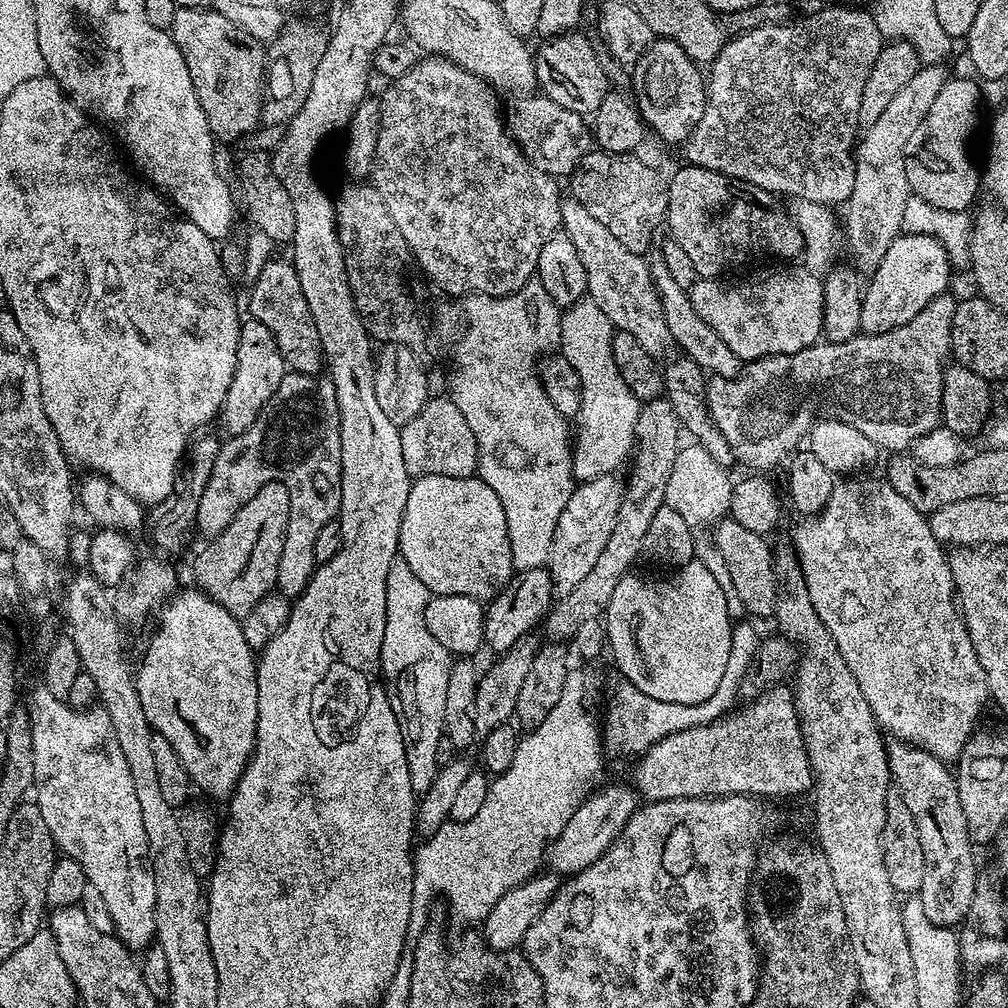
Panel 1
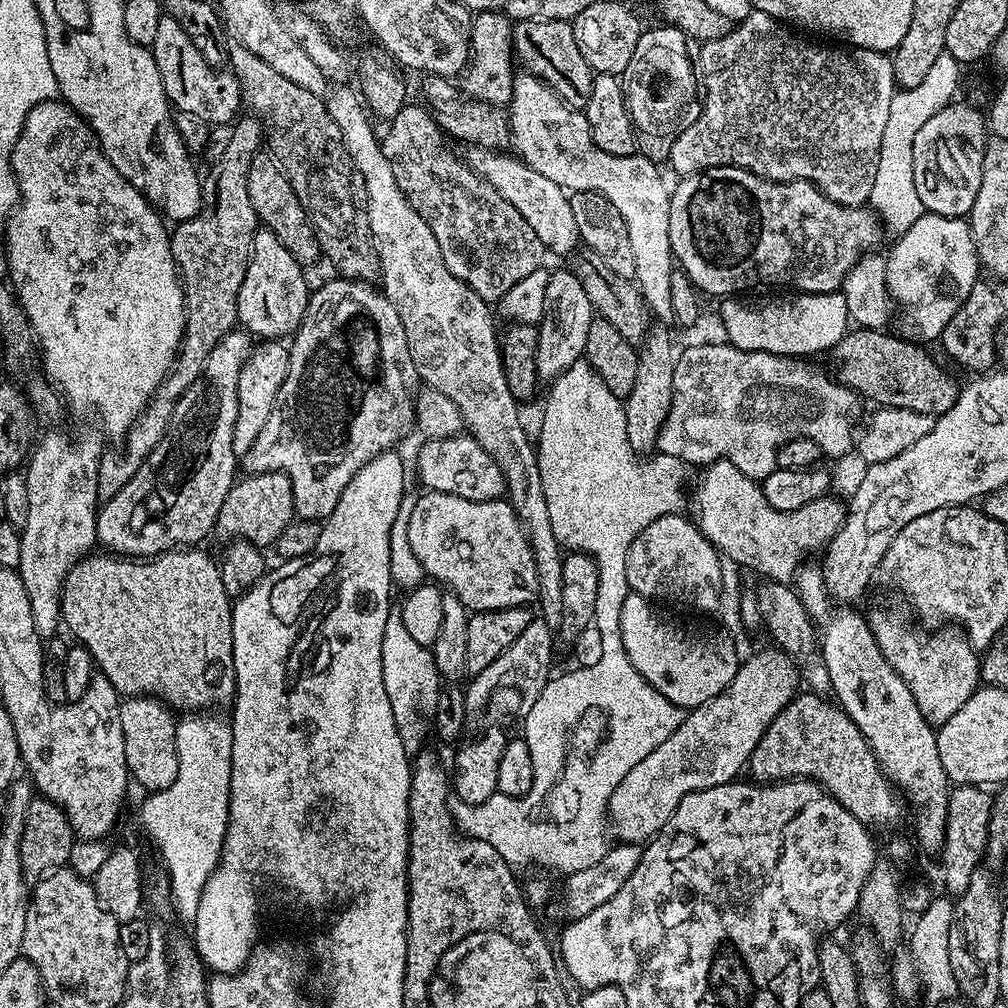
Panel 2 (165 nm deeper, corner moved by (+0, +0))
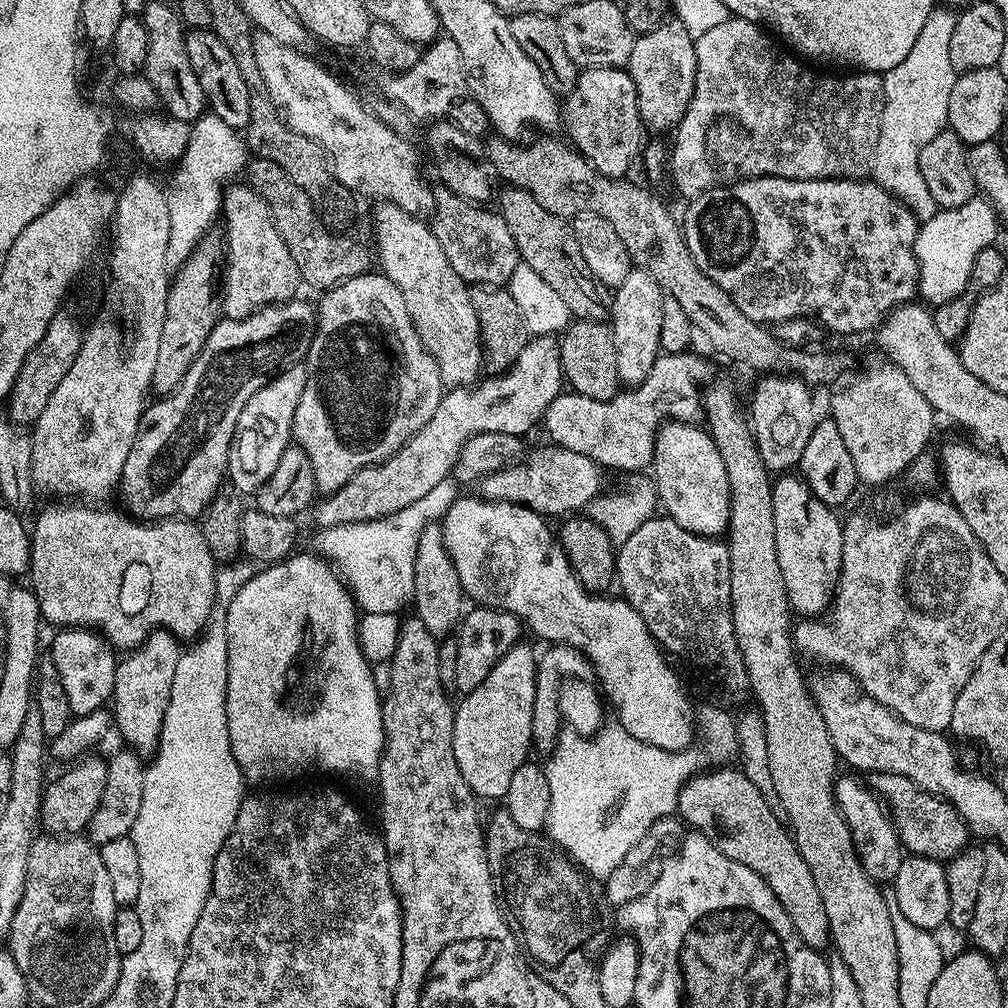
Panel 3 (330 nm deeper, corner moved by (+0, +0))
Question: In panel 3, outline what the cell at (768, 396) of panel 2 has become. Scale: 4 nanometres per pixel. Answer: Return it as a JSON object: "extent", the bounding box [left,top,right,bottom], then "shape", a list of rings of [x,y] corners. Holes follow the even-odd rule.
{"extent":[542,350,708,472],"shape":[[[689,350],[687,352],[673,352],[671,354],[661,354],[656,360],[654,366],[650,370],[650,374],[646,377],[641,384],[629,387],[627,390],[621,390],[616,393],[613,400],[591,400],[585,396],[578,396],[575,392],[568,390],[565,391],[558,398],[554,398],[554,402],[550,402],[550,406],[546,410],[542,421],[542,428],[548,431],[548,436],[553,445],[565,448],[566,450],[574,450],[578,454],[590,457],[594,463],[599,464],[601,469],[608,470],[608,468],[617,468],[620,472],[636,472],[639,468],[644,468],[653,463],[654,453],[656,451],[656,433],[658,426],[665,422],[692,422],[695,421],[698,416],[698,388],[696,392],[696,383],[699,380],[707,381],[708,376],[708,364],[700,356],[695,356],[695,351]]]}

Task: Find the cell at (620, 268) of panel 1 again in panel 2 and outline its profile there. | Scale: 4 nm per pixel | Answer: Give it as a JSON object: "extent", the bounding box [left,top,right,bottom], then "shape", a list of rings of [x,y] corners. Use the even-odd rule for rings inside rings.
{"extent":[464,145,580,254],"shape":[[[469,145],[466,151],[468,152],[464,154],[465,163],[488,184],[494,186],[498,194],[522,214],[522,218],[526,219],[549,253],[568,254],[576,244],[578,246],[580,236],[577,222],[570,208],[570,198],[564,188],[536,170],[531,170],[515,155],[475,145]]]}

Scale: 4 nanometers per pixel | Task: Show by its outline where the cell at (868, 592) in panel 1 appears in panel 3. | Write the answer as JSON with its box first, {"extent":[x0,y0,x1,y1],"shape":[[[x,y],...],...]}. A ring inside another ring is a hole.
{"extent":[654,422,732,538],"shape":[[[665,422],[659,425],[654,453],[654,487],[659,507],[669,520],[678,522],[682,530],[720,538],[728,530],[728,507],[732,497],[730,482],[726,478],[726,462],[722,462],[722,454],[718,454],[718,446],[714,446],[707,431],[696,426],[692,422]]]}

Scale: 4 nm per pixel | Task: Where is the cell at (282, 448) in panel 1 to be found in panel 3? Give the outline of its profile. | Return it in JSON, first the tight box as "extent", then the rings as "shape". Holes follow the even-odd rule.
{"extent":[292,274,446,494],"shape":[[[383,274],[372,275],[355,276],[349,280],[343,280],[341,284],[335,284],[321,295],[324,297],[321,298],[320,304],[318,303],[316,333],[306,357],[309,378],[306,382],[306,390],[302,390],[302,399],[298,401],[298,410],[294,410],[292,440],[295,447],[301,448],[306,458],[310,458],[310,466],[314,470],[316,479],[316,490],[320,494],[337,492],[339,488],[346,486],[346,482],[350,482],[350,478],[354,478],[354,474],[393,456],[407,440],[414,434],[418,434],[418,430],[422,430],[422,426],[426,426],[426,422],[430,422],[434,410],[438,410],[441,396],[446,391],[446,385],[440,380],[440,371],[432,355],[420,344],[416,327],[413,326],[406,310],[406,302],[402,302],[402,294],[394,286],[394,282],[390,282],[390,278],[386,278]]]}

